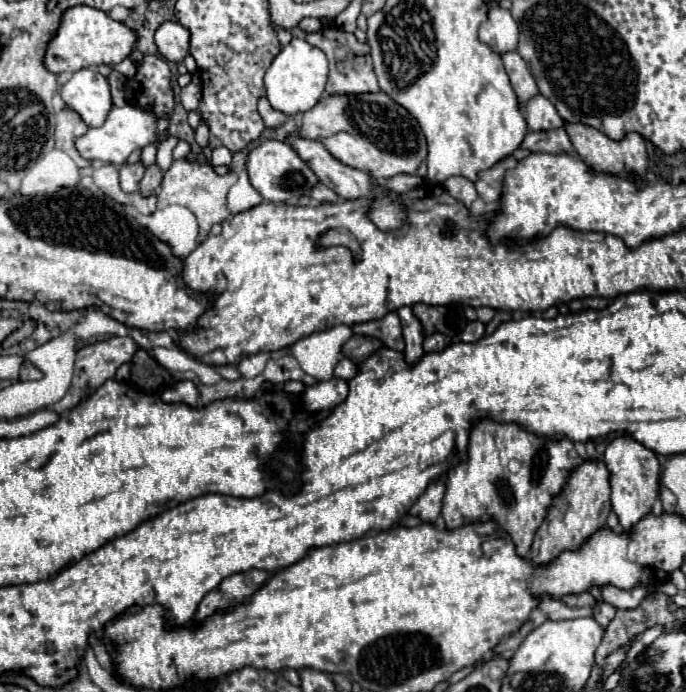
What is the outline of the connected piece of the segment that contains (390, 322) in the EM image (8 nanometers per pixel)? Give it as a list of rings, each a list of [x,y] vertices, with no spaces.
[[[390,311],[386,317],[376,319],[376,321],[366,321],[366,323],[352,325],[352,331],[356,335],[374,337],[374,339],[382,341],[390,349],[396,349],[396,351],[402,351],[404,349],[402,327],[400,327],[400,319],[398,319],[396,311]]]

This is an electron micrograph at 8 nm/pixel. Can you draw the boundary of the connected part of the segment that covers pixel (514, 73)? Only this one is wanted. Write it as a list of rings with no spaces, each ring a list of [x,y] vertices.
[[[510,51],[510,53],[504,53],[502,55],[502,61],[504,61],[504,67],[506,67],[506,73],[510,77],[510,83],[512,83],[512,89],[518,97],[518,105],[520,109],[524,109],[526,105],[526,99],[530,99],[530,95],[538,95],[538,87],[536,87],[536,81],[534,77],[530,75],[524,59],[516,53],[516,51]]]

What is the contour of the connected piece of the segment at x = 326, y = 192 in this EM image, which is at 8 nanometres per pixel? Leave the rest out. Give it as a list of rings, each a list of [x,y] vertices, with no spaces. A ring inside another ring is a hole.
[[[318,183],[318,185],[312,189],[310,197],[312,197],[316,203],[338,203],[338,201],[340,201],[338,195],[336,195],[332,189],[328,189],[324,183]]]

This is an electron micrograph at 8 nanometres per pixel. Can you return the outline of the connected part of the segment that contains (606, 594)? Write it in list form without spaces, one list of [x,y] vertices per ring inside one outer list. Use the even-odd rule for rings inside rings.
[[[642,583],[638,587],[632,587],[630,591],[626,589],[618,589],[618,587],[602,587],[602,601],[614,605],[616,609],[636,609],[640,605],[640,601],[646,597],[646,593],[654,591],[656,587],[642,587]]]

